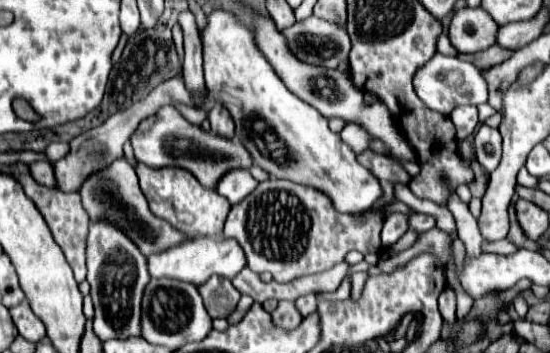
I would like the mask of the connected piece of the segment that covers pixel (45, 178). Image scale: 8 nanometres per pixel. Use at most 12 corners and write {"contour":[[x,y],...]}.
{"contour":[[31,163],[31,175],[39,183],[55,186],[53,165]]}

